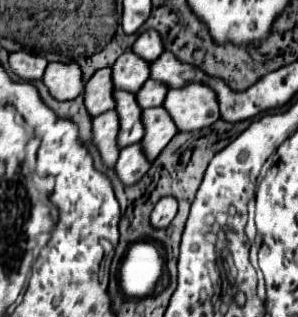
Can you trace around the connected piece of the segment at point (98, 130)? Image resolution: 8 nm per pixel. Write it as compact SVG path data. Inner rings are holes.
M109 110L105 114L99 114L91 120L91 132L93 132L93 144L101 154L101 160L107 168L113 166L119 154L117 146L117 114L115 110Z

